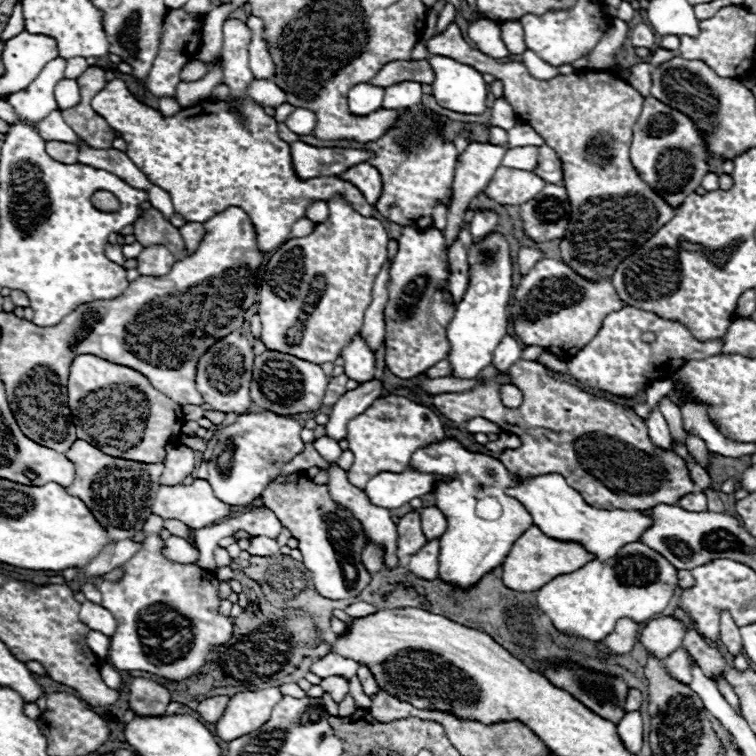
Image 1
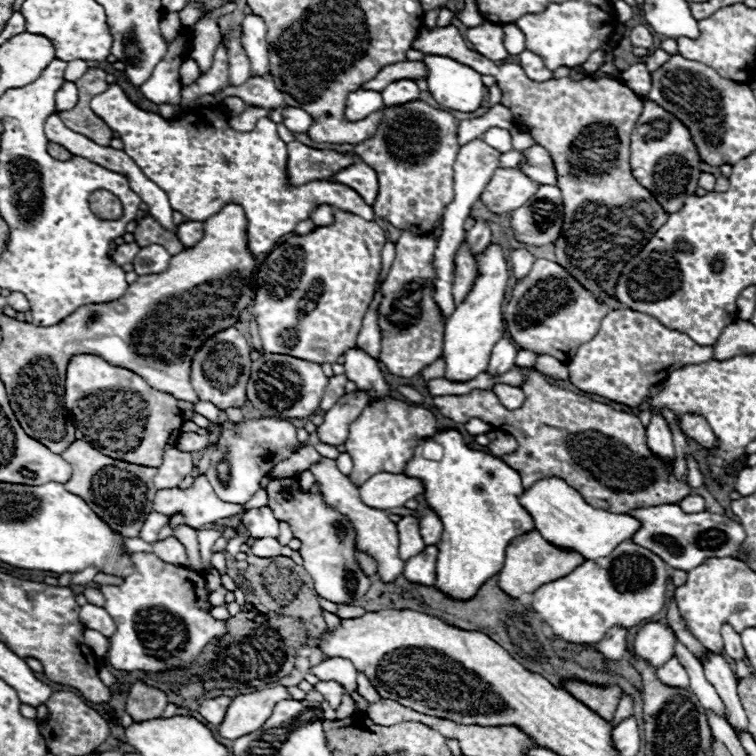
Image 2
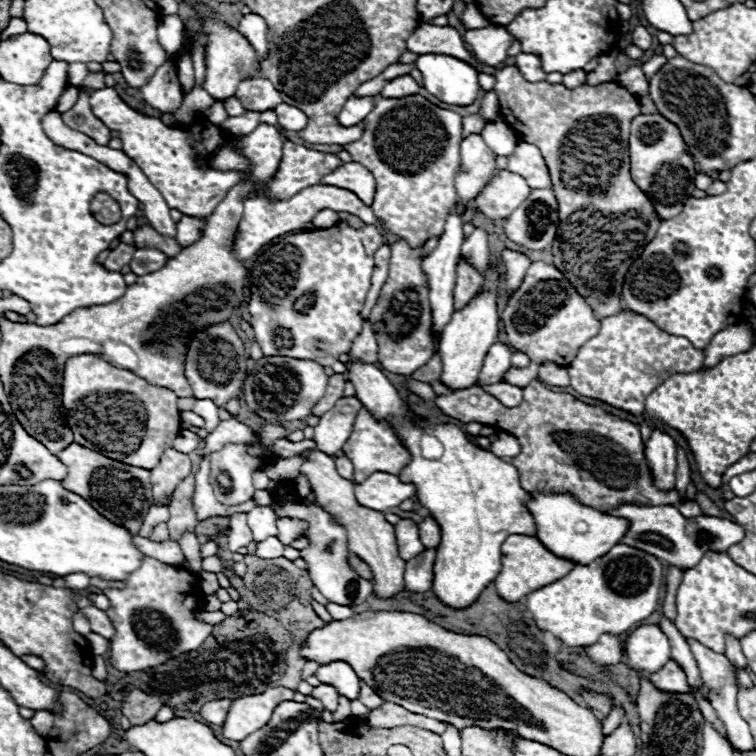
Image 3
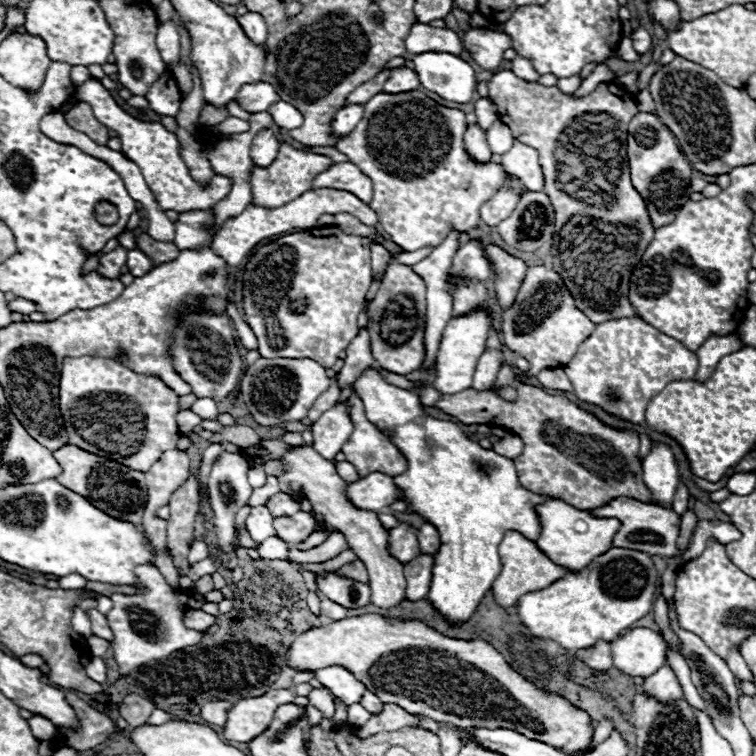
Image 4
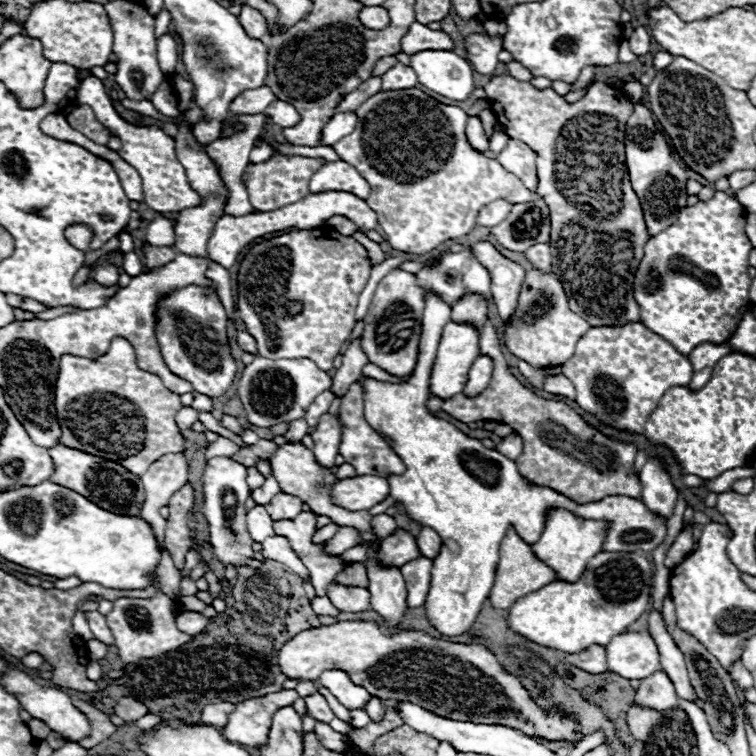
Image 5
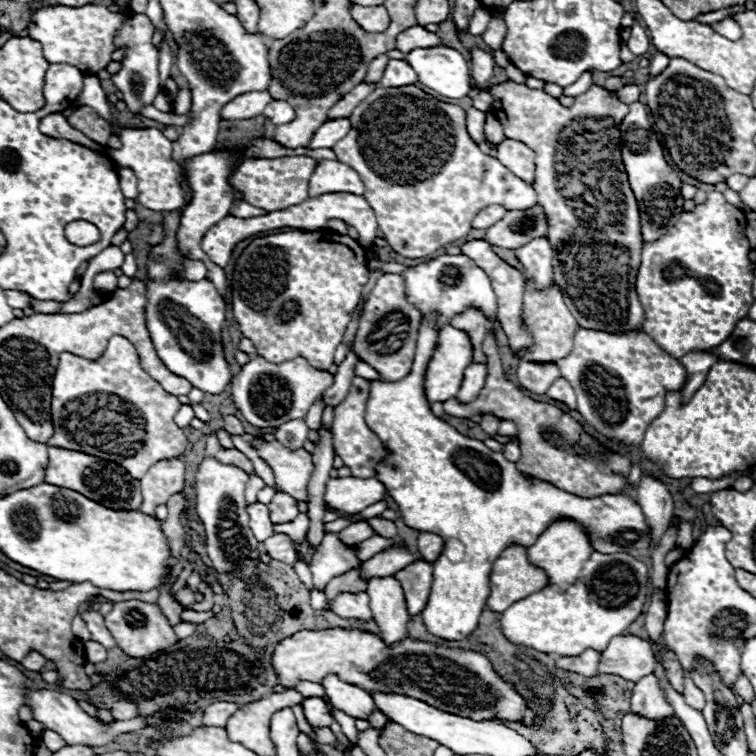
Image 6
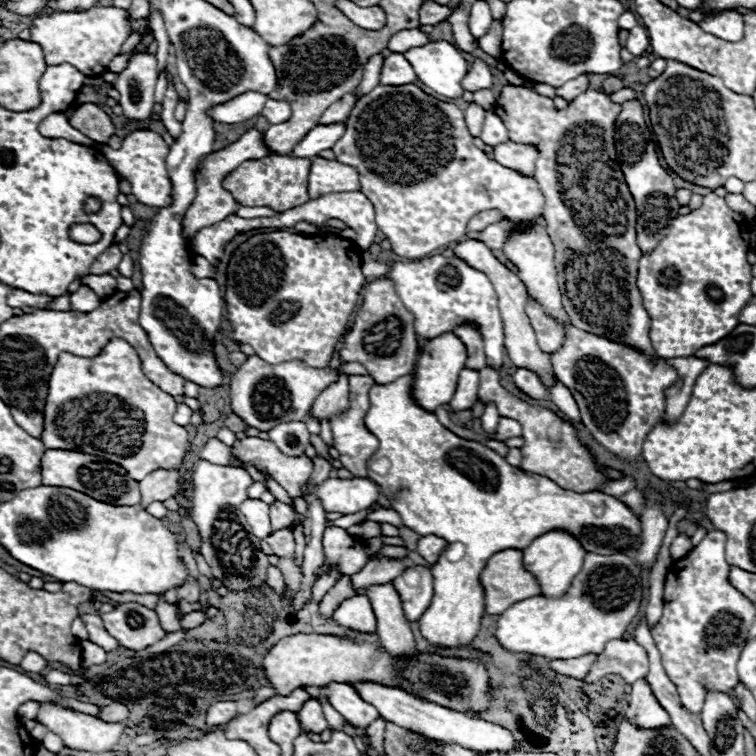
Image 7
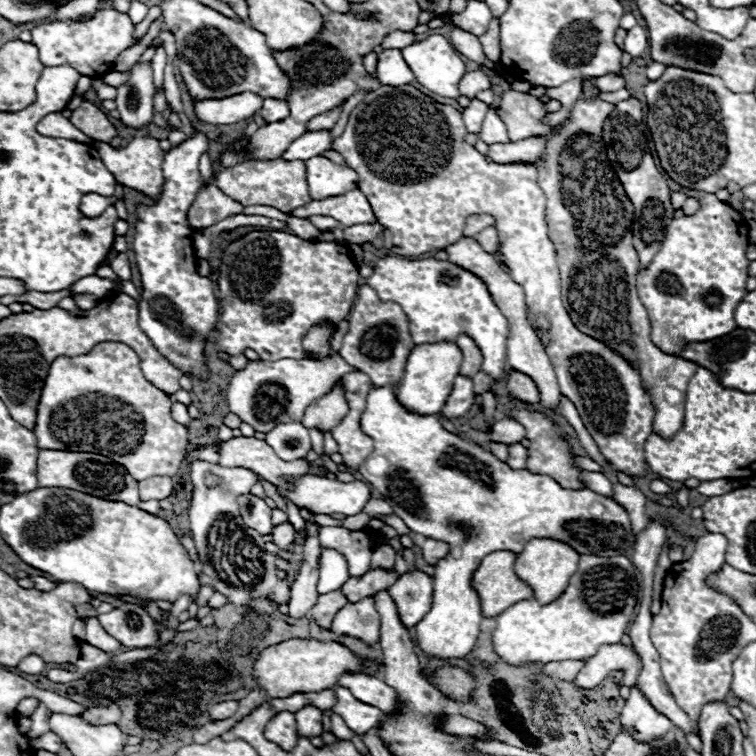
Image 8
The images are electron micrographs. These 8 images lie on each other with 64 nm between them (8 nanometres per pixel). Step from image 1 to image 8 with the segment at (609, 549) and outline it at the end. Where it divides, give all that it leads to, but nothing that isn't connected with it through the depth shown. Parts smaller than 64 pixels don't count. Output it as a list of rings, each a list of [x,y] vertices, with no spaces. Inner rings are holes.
[[[534,538],[516,556],[514,574],[522,582],[530,584],[530,588],[534,588],[534,600],[538,600],[540,604],[546,604],[550,600],[556,600],[564,592],[570,576],[578,568],[578,558],[580,558],[580,554],[562,542],[554,542],[554,540],[546,540],[546,538]]]

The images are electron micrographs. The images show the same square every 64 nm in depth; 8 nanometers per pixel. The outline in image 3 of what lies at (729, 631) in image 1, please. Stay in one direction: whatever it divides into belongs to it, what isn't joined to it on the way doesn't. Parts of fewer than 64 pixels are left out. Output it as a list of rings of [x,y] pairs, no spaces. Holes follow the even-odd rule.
[[[726,636],[726,652],[724,652],[724,656],[730,660],[730,664],[732,664],[736,670],[748,670],[746,658],[742,656],[740,640],[736,640],[736,638],[732,638],[732,636]]]

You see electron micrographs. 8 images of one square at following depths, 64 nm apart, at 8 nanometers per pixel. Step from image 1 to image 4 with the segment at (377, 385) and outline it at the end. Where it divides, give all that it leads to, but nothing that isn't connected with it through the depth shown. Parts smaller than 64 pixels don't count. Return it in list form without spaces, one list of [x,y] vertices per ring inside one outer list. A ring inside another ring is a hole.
[[[336,404],[328,412],[324,412],[312,424],[312,434],[314,434],[314,446],[312,448],[320,456],[324,456],[326,460],[334,462],[342,444],[352,434],[352,424],[350,424],[350,418],[346,412],[346,404]]]

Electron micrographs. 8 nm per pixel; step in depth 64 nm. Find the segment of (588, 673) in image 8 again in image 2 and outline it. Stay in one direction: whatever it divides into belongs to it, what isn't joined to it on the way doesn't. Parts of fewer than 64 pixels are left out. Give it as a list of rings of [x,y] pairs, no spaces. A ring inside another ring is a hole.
[[[648,622],[636,632],[632,648],[640,660],[660,668],[670,656],[674,656],[674,642],[676,636],[666,622]]]

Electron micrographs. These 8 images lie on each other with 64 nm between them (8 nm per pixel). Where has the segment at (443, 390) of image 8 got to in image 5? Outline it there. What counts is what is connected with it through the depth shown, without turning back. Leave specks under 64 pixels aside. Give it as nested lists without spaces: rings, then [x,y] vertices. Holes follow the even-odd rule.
[[[448,322],[444,326],[440,346],[436,352],[436,360],[432,366],[432,374],[430,374],[430,394],[432,396],[444,400],[444,398],[450,398],[450,396],[462,392],[462,388],[466,386],[466,380],[468,380],[468,370],[470,370],[472,362],[480,356],[478,340],[480,340],[478,332],[468,324]]]

